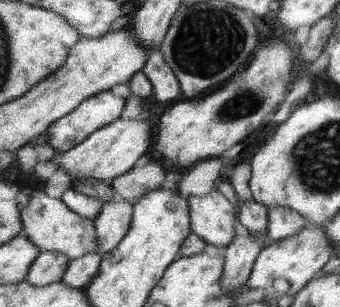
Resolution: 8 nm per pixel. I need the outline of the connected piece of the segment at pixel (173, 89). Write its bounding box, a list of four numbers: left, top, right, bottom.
[141,46,181,102]

